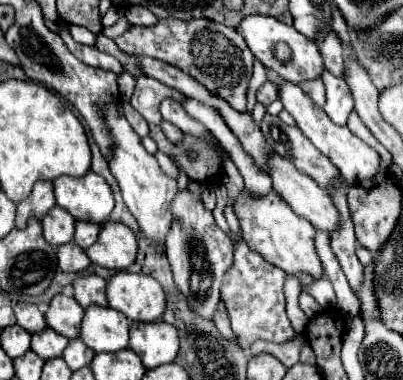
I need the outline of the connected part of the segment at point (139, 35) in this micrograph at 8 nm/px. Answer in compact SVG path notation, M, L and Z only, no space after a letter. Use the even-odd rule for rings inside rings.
M158 19L152 27L130 27L124 35L116 37L114 43L130 53L140 57L154 57L176 65L178 69L190 73L194 79L204 83L212 93L228 99L236 111L246 111L246 91L252 77L254 55L248 51L244 37L226 25L208 21L208 19Z

